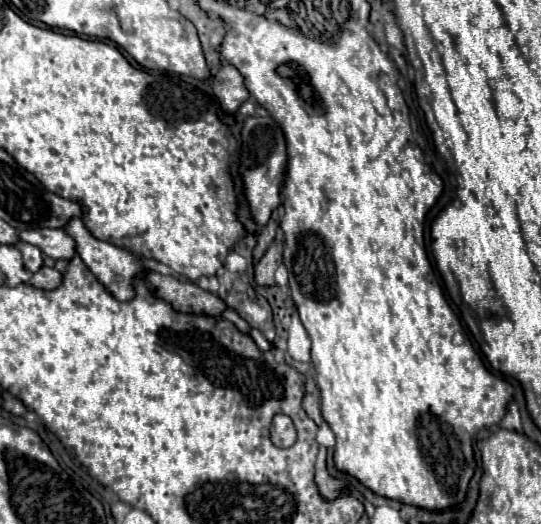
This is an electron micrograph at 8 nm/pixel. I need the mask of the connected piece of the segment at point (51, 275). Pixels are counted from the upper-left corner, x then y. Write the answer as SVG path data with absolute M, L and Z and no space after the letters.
M40 267L40 271L36 271L32 277L30 277L30 285L34 287L40 287L40 289L56 289L60 283L62 283L64 275L56 269L50 269L50 267Z

